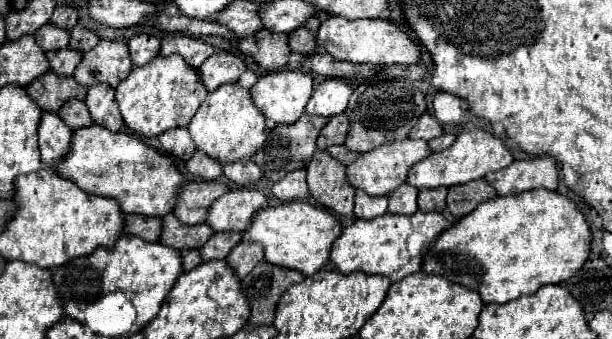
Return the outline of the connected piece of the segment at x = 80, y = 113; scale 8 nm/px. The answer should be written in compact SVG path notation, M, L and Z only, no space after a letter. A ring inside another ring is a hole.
M69 100L57 114L73 130L87 128L87 126L93 124L93 118L91 118L91 114L89 114L83 100Z

